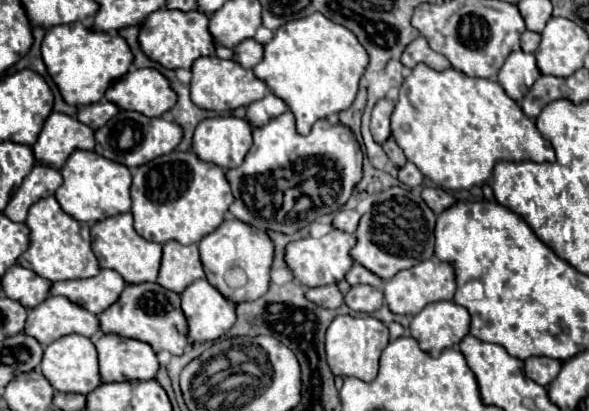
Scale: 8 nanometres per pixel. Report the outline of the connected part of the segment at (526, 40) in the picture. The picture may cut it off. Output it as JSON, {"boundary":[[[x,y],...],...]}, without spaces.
{"boundary":[[[524,31],[522,33],[522,51],[526,53],[534,53],[536,47],[540,45],[540,33],[534,33],[534,31]]]}

